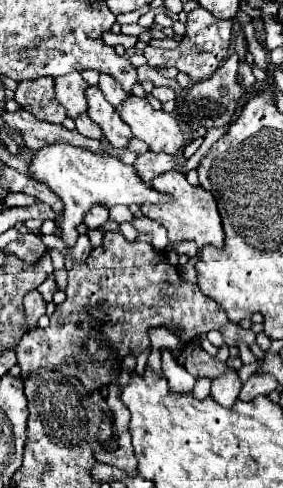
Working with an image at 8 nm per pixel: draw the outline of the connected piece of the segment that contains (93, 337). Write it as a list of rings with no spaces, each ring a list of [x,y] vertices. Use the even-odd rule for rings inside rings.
[[[106,232],[104,242],[92,250],[90,260],[86,264],[74,264],[68,272],[66,300],[56,306],[56,312],[50,316],[50,326],[28,330],[18,342],[16,354],[22,374],[38,368],[58,370],[66,376],[76,376],[88,392],[102,388],[116,376],[116,358],[110,346],[118,348],[122,358],[128,352],[140,354],[144,348],[150,348],[150,326],[172,324],[184,330],[180,336],[184,344],[210,330],[226,334],[228,346],[234,346],[238,340],[246,344],[256,340],[252,330],[242,330],[238,324],[230,322],[226,312],[214,300],[204,296],[196,284],[182,280],[178,268],[162,260],[166,260],[166,256],[150,246],[146,234],[140,234],[136,242],[128,242],[120,232]],[[86,304],[102,308],[110,316],[110,322],[102,322],[100,332],[92,328],[92,322],[96,320],[84,310]]]

